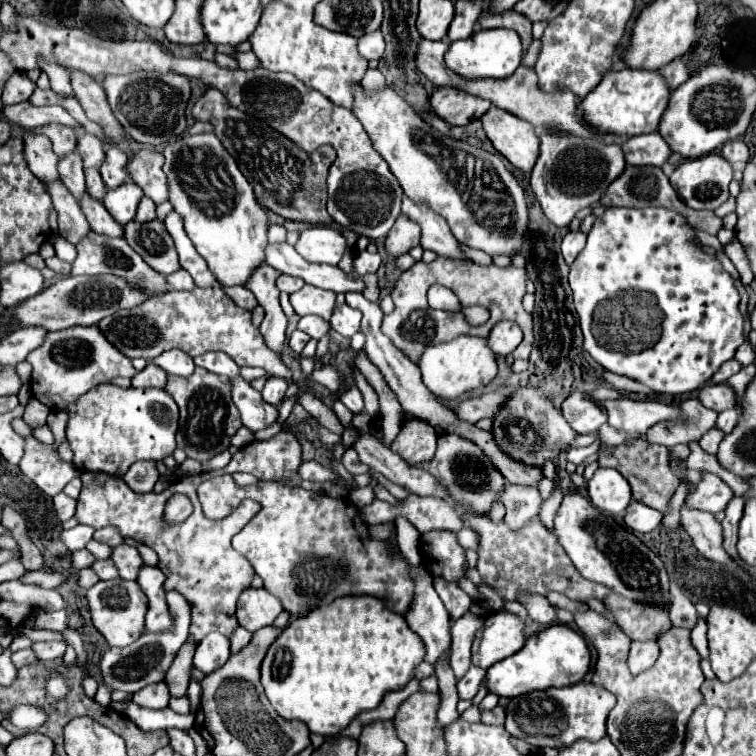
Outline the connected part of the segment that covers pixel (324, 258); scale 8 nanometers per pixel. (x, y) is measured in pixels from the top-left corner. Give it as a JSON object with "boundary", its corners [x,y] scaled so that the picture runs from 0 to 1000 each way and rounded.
{"boundary":[[[413,300],[402,306],[392,321],[392,332],[410,348],[447,351],[460,332],[460,321],[450,306],[437,300]]]}

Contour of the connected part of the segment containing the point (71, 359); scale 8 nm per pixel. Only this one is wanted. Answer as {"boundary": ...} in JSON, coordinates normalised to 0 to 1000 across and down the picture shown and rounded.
{"boundary":[[[130,430],[122,433],[90,433],[82,438],[63,440],[56,459],[45,462],[37,470],[42,480],[42,522],[63,536],[66,541],[85,541],[93,530],[103,528],[108,520],[119,517],[130,507],[143,507],[151,499],[177,499],[180,488],[172,475],[159,467],[146,451],[140,451],[138,440]]]}

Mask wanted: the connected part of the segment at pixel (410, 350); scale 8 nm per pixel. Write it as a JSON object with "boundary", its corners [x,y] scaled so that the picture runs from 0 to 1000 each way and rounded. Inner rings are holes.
{"boundary":[[[577,340],[571,348],[553,345],[548,348],[540,358],[529,364],[524,377],[519,380],[519,396],[521,396],[521,411],[516,417],[508,417],[505,422],[505,440],[521,454],[524,462],[529,462],[542,478],[553,478],[561,462],[585,454],[585,451],[598,451],[608,443],[635,443],[643,446],[653,427],[659,425],[680,425],[688,430],[693,448],[683,462],[680,462],[680,475],[698,475],[706,454],[706,440],[704,440],[704,419],[690,409],[690,393],[696,390],[696,358],[685,353],[635,353],[630,348],[622,351],[606,351],[603,345],[595,345],[590,340]],[[582,374],[593,382],[598,382],[608,398],[608,406],[619,403],[640,403],[648,409],[648,425],[635,430],[635,433],[622,433],[614,422],[611,411],[585,411],[585,409],[571,409],[563,398],[563,385],[569,377]]]}

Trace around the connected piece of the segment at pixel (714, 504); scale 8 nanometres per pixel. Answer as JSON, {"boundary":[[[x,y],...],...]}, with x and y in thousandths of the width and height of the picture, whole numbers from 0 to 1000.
{"boundary":[[[929,623],[929,636],[921,639],[921,649],[910,657],[907,668],[915,673],[937,676],[937,679],[950,679],[958,676],[966,660],[971,657],[971,649],[947,628]]]}

